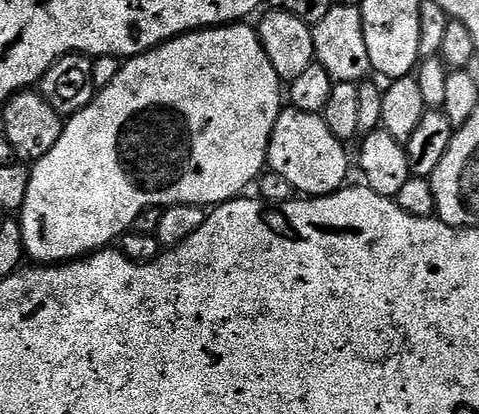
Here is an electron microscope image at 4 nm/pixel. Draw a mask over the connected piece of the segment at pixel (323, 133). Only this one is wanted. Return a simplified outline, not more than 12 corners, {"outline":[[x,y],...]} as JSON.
{"outline":[[287,106],[266,161],[306,197],[342,190],[352,167],[321,115]]}

